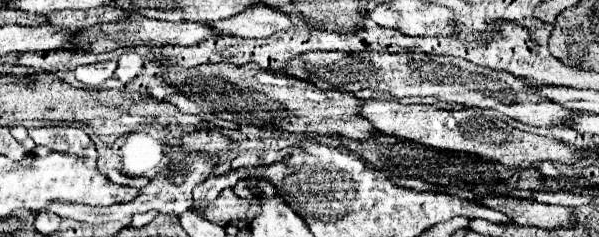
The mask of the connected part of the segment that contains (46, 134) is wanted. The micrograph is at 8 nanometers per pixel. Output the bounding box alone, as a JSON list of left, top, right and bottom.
[29,125,97,157]

